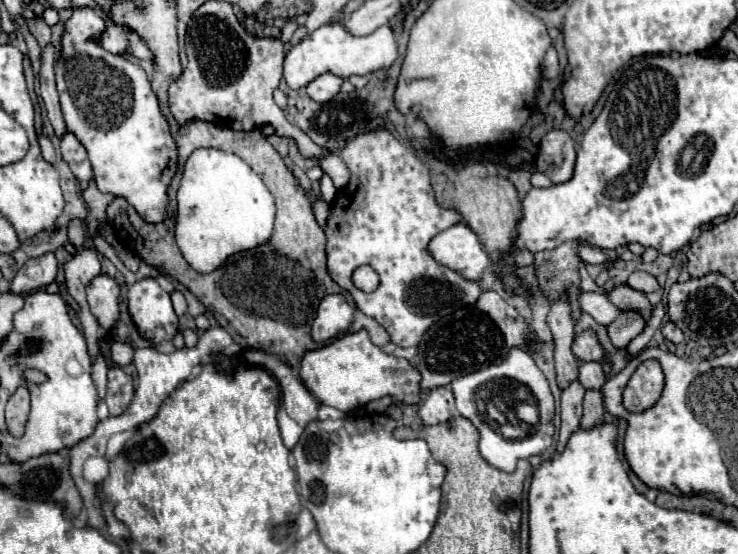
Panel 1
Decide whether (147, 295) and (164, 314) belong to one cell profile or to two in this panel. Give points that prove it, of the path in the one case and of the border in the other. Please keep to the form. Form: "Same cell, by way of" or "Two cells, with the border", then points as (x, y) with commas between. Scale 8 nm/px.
Same cell, by way of (157, 306)

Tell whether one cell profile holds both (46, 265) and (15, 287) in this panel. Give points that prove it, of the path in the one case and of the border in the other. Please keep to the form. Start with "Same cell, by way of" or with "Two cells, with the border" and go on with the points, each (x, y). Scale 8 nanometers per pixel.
Same cell, by way of (46, 278)

